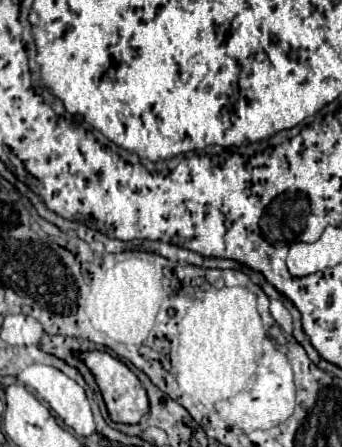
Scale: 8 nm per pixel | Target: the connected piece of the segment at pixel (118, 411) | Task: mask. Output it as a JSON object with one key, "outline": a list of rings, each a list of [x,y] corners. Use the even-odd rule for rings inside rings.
{"outline":[[[86,351],[86,353],[78,353],[78,357],[94,373],[96,383],[98,383],[98,387],[102,391],[102,397],[104,397],[104,403],[108,407],[108,413],[110,413],[112,421],[116,421],[116,423],[128,423],[128,425],[140,423],[142,415],[150,407],[148,405],[148,395],[146,395],[146,389],[142,387],[140,379],[128,369],[128,365],[122,363],[120,359],[114,359],[106,351]]]}

